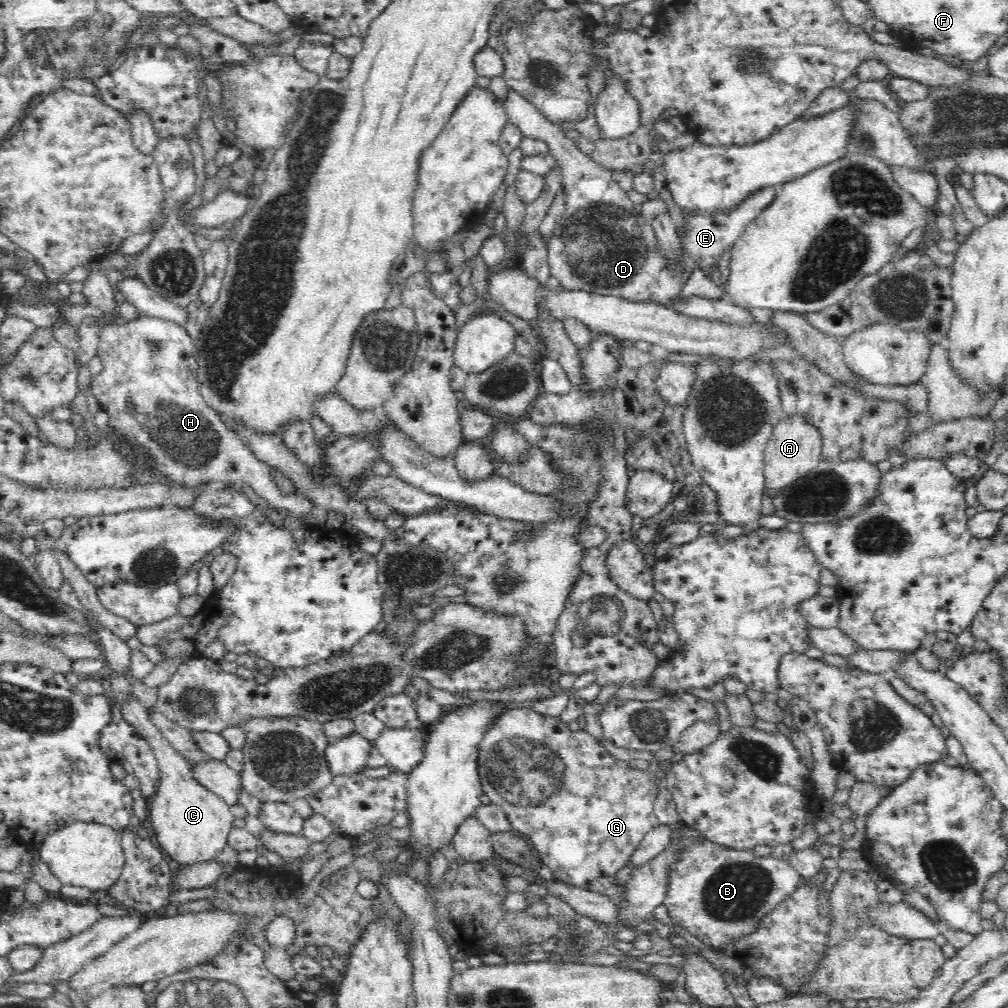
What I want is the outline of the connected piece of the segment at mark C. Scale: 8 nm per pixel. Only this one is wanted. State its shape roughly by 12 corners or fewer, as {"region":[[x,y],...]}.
{"region":[[136,698],[124,718],[158,763],[150,820],[179,864],[210,861],[235,816]]}

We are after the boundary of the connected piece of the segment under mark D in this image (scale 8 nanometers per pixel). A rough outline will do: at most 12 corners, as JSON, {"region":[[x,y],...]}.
{"region":[[517,90],[509,122],[557,160],[566,210],[547,244],[568,291],[667,303],[625,190]]}

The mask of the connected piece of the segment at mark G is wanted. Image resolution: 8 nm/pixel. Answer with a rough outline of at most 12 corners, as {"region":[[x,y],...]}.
{"region":[[514,707],[483,792],[557,880],[624,911],[616,874],[661,783]]}

